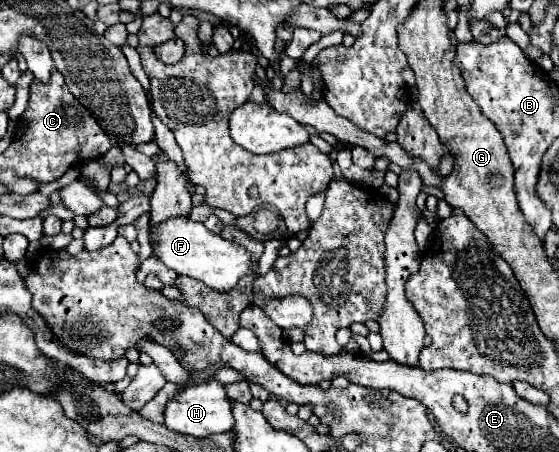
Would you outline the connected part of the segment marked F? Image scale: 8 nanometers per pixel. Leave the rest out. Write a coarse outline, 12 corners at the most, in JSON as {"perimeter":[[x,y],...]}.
{"perimeter":[[191,219],[167,221],[153,255],[229,293],[257,275],[245,247]]}

